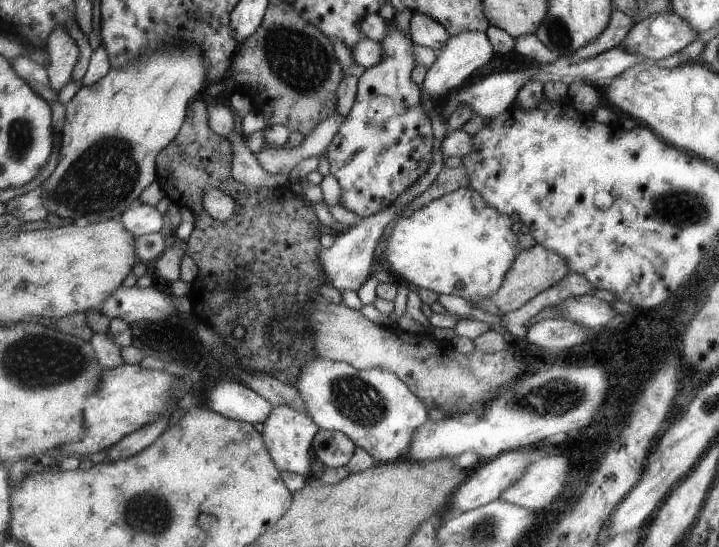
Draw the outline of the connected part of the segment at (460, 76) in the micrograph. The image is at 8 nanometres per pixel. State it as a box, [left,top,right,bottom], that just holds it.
[421,30,495,104]

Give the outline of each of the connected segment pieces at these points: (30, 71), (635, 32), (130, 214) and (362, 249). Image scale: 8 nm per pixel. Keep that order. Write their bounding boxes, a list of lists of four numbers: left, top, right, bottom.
[[11,54,58,102],[618,14,698,63],[119,203,165,236],[318,204,402,293]]

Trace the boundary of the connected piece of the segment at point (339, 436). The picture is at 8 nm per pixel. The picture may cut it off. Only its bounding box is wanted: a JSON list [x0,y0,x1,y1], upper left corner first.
[314,430,354,468]

